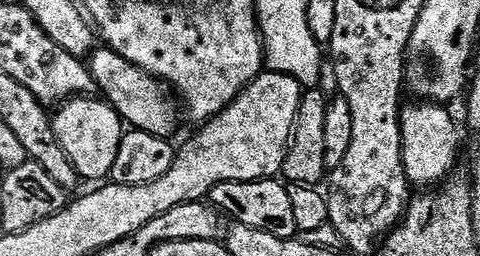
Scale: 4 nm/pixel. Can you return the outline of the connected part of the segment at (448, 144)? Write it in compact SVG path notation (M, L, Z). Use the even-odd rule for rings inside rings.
M411 102L399 113L401 150L408 185L427 190L442 185L456 171L455 155L459 152L459 128L444 105L434 102Z

